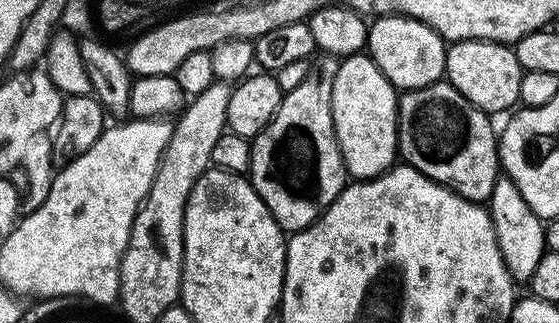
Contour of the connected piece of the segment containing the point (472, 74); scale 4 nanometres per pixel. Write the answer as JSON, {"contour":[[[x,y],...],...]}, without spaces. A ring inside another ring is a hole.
{"contour":[[[456,40],[447,50],[445,79],[473,106],[488,114],[514,109],[519,104],[523,67],[517,62],[514,47],[499,44],[495,40]]]}

